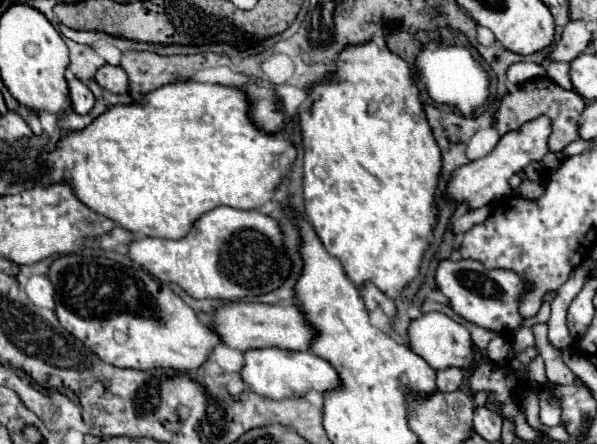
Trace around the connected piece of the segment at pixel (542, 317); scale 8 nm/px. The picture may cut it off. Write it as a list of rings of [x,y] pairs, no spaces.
[[[548,293],[548,295],[544,297],[544,303],[542,304],[542,307],[536,317],[529,320],[525,319],[522,326],[532,327],[532,325],[535,325],[536,323],[547,323],[551,313],[551,302],[554,297],[555,293]]]

